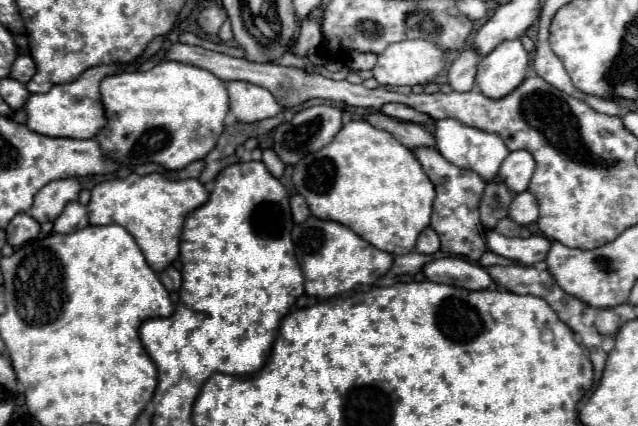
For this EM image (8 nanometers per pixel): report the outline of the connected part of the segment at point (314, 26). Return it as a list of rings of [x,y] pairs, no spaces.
[[[304,20],[300,26],[300,36],[298,36],[298,44],[294,46],[294,52],[298,56],[306,56],[310,48],[316,48],[322,44],[324,44],[322,20]]]

